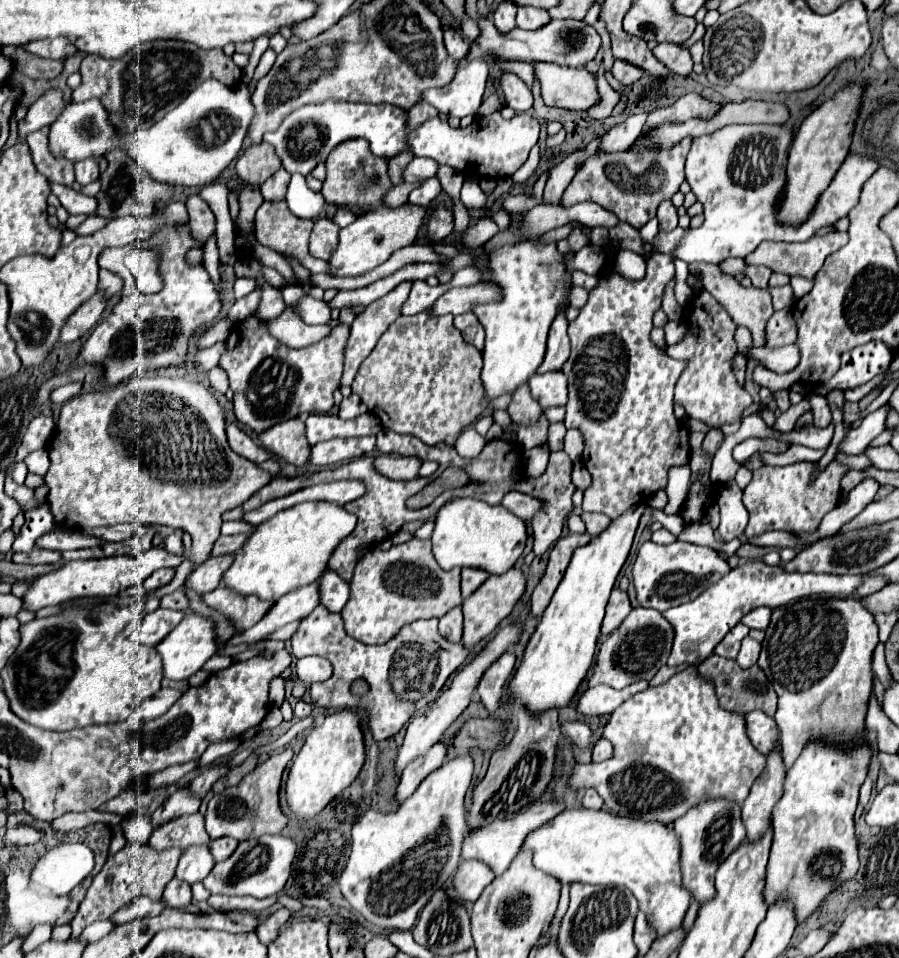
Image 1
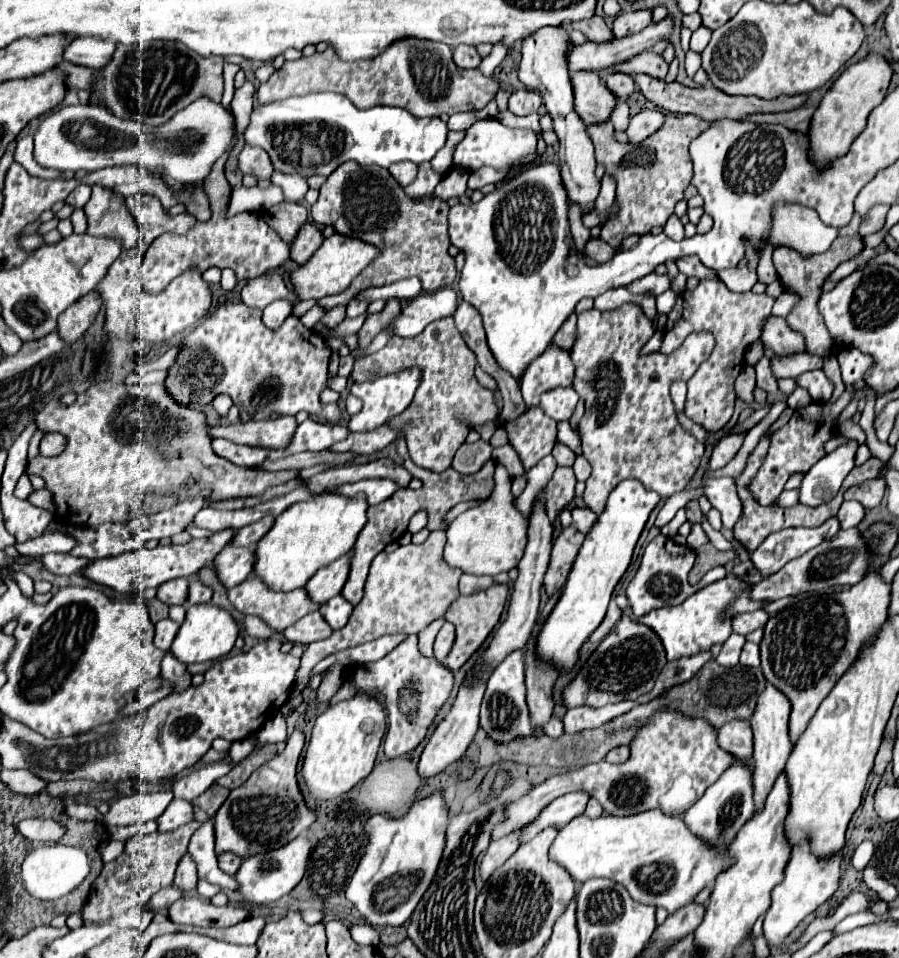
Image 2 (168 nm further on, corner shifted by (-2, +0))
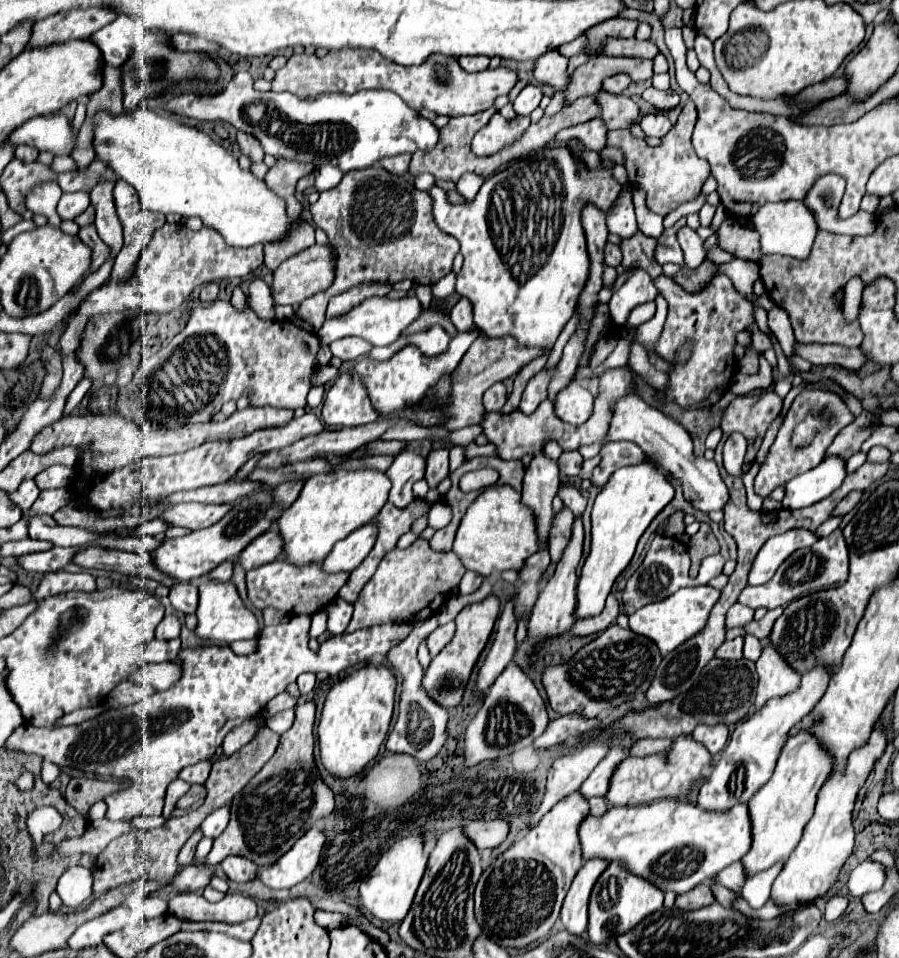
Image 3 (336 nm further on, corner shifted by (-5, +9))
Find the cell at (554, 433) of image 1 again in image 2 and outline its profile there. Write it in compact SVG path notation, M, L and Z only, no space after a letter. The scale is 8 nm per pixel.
M556 442L554 450L552 450L552 456L556 458L558 466L572 466L574 458L576 458L576 454L566 444L562 444L562 442Z

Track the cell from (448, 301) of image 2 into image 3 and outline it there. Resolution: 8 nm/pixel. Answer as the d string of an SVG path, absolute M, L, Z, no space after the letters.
M409 295L405 299L371 297L371 299L365 299L361 305L353 307L351 311L347 311L347 313L333 317L333 319L327 319L323 329L321 329L321 343L329 345L337 339L353 335L353 337L361 337L361 339L369 341L371 345L385 347L385 345L393 343L401 335L401 331L419 317L419 313L421 313L421 303L415 295Z

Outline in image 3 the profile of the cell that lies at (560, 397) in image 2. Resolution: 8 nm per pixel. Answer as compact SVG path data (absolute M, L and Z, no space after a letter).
M571 383L557 395L555 403L555 415L571 425L581 425L589 419L589 413L593 413L593 401L595 397L581 385Z

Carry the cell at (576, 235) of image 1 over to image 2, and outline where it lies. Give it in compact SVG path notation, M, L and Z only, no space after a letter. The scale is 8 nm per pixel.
M592 240L586 244L586 256L592 260L592 262L608 262L612 256L614 256L614 248L610 248L610 244L602 242L602 240Z

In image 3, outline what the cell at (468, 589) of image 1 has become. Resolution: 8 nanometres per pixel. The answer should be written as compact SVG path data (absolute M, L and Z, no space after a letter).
M467 571L461 579L461 585L459 585L459 591L461 595L467 595L467 593L475 593L483 583L483 575L475 575L473 571Z

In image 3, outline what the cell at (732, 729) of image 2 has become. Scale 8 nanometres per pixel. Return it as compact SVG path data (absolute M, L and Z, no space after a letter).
M719 723L715 727L707 727L707 725L699 725L693 729L691 737L695 741L699 741L711 755L723 751L725 743L727 743L727 735L729 735L729 727Z

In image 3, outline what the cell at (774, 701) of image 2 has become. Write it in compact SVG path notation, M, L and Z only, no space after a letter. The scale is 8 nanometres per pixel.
M765 643L763 653L757 659L757 675L757 707L765 705L771 697L783 697L799 687L799 673L793 671L793 667L787 667L785 659L781 659L781 653L777 647L771 647L771 643Z

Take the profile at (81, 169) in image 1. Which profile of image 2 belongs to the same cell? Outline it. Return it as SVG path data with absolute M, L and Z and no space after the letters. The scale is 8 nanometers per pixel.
M80 184L78 188L74 188L74 192L70 192L70 196L66 198L66 204L74 204L74 208L82 208L90 200L90 192L92 192L92 186Z

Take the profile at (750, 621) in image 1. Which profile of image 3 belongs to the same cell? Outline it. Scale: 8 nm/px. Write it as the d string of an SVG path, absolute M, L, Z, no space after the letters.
M735 603L735 605L727 611L725 623L727 623L727 629L731 629L731 627L743 627L743 625L749 623L751 619L753 619L753 609L749 609L749 607L741 605L741 603Z

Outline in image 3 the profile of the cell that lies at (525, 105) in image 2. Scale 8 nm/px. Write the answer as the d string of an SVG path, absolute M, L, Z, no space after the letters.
M527 85L519 95L517 99L513 101L513 107L515 107L515 113L517 115L531 115L531 111L539 105L543 93L539 87L535 85Z

